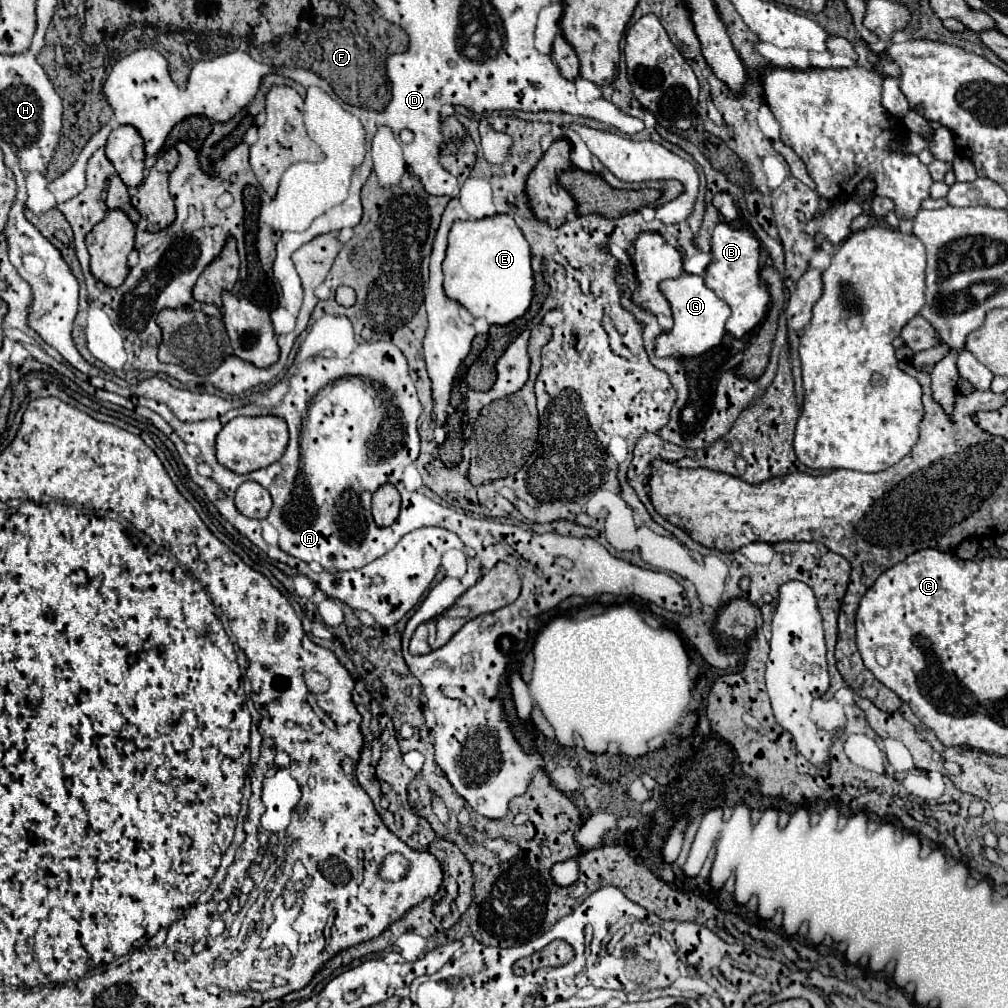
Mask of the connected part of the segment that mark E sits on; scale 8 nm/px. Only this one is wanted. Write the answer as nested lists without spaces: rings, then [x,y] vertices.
[[[495,214],[481,220],[457,220],[449,232],[449,248],[443,260],[445,294],[463,304],[475,318],[485,318],[489,324],[509,324],[523,316],[533,298],[531,252],[525,236],[509,214]]]

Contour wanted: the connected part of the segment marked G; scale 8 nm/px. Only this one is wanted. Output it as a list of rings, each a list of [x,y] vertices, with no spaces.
[[[681,274],[679,278],[673,280],[663,280],[659,284],[661,294],[671,306],[673,312],[673,328],[669,332],[659,334],[655,340],[655,354],[659,358],[683,358],[683,356],[699,356],[707,352],[709,348],[717,346],[725,334],[725,322],[731,314],[729,306],[705,286],[701,276],[691,276],[691,274]]]

